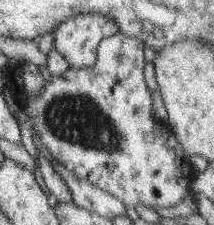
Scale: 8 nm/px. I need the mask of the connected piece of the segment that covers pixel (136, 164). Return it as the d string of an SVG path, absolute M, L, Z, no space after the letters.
M117 33L101 41L96 65L69 67L63 77L51 74L39 97L27 97L23 110L41 142L57 158L62 171L69 170L75 177L109 193L130 209L137 204L147 208L173 208L187 197L197 172L170 126L155 123L151 113L153 101L143 77L143 67L143 43L135 36Z

